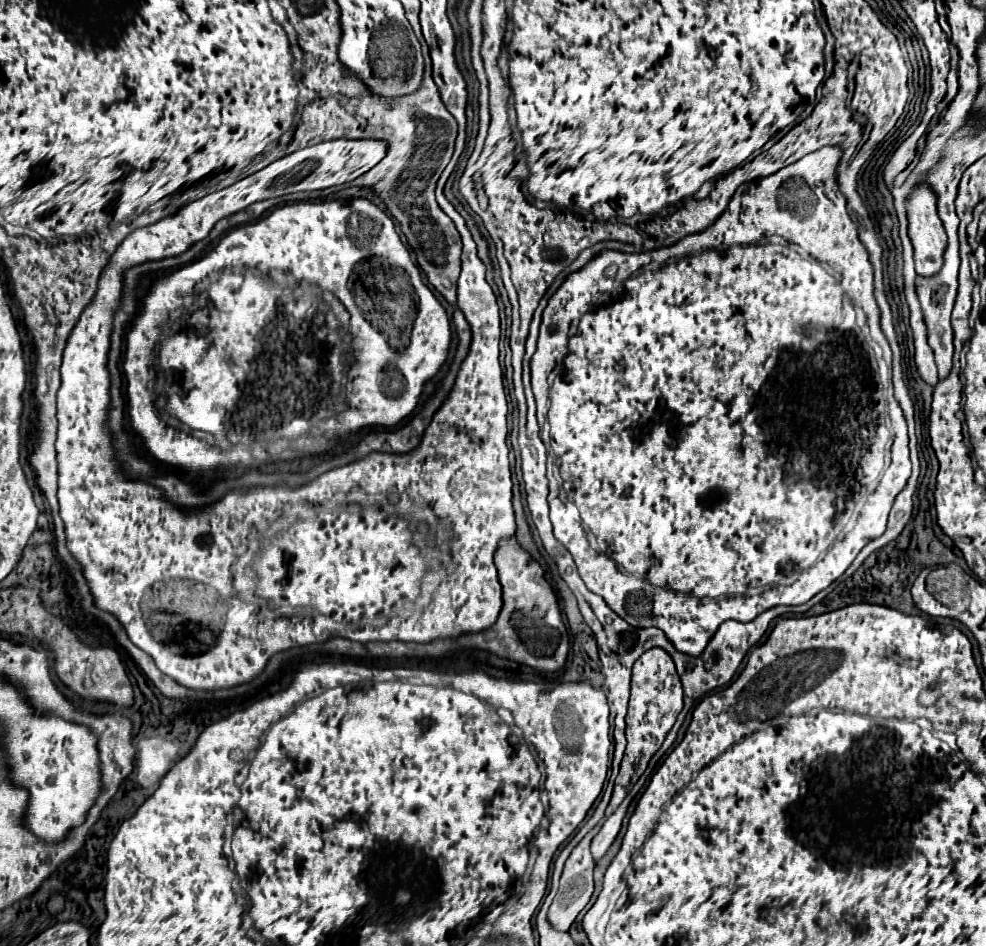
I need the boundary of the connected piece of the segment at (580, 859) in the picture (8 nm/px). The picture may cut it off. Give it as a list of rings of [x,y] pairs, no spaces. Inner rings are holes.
[[[602,822],[580,840],[580,844],[572,850],[572,854],[566,860],[560,878],[560,890],[548,910],[548,920],[554,928],[568,930],[570,924],[576,920],[576,916],[590,902],[590,896],[594,892],[592,872],[596,866],[590,856],[590,840],[596,836],[600,826]]]

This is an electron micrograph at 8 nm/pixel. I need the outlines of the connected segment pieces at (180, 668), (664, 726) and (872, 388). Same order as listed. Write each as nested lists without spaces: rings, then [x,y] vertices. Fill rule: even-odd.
[[[340,138],[320,142],[316,146],[308,146],[304,150],[296,150],[294,154],[280,158],[264,170],[246,176],[244,180],[224,190],[212,192],[196,202],[186,204],[174,216],[162,218],[152,226],[134,230],[110,256],[106,268],[100,274],[98,290],[92,302],[80,314],[80,320],[76,322],[66,342],[62,362],[62,386],[58,390],[60,426],[56,440],[58,502],[60,518],[66,530],[66,548],[82,566],[82,574],[94,598],[94,606],[120,620],[128,638],[140,650],[154,658],[158,670],[184,688],[216,692],[242,686],[260,676],[260,672],[264,672],[274,654],[296,646],[324,642],[326,636],[312,634],[310,618],[302,618],[300,624],[284,620],[284,616],[306,616],[306,610],[316,610],[318,614],[346,626],[348,634],[344,638],[362,644],[390,640],[428,644],[436,638],[456,638],[470,632],[482,632],[498,620],[498,614],[502,610],[502,584],[494,566],[494,554],[500,548],[502,540],[510,540],[516,536],[516,520],[512,508],[512,480],[506,448],[508,404],[498,362],[500,308],[490,284],[484,278],[486,268],[476,256],[476,244],[464,224],[464,218],[446,200],[444,190],[438,192],[438,206],[444,210],[444,214],[450,216],[464,244],[462,272],[458,278],[458,308],[464,312],[472,328],[472,342],[468,356],[460,364],[452,390],[444,398],[438,412],[432,416],[432,422],[424,430],[424,436],[420,438],[420,444],[414,450],[406,454],[372,452],[366,458],[342,468],[334,468],[300,488],[254,486],[248,490],[230,490],[224,498],[204,508],[176,506],[166,498],[162,488],[148,484],[146,480],[126,476],[122,462],[116,460],[116,448],[108,426],[108,352],[114,316],[122,306],[124,274],[134,266],[184,254],[192,244],[206,238],[220,218],[236,214],[254,202],[278,198],[292,192],[312,192],[348,184],[364,172],[372,170],[386,156],[386,152],[388,146],[384,144],[384,140]],[[440,539],[445,542],[443,552],[437,552],[438,546],[441,546],[438,543]],[[456,540],[460,552],[456,552],[454,556],[452,546],[456,544]],[[433,552],[436,556],[442,554],[442,558],[432,558]],[[436,567],[437,570],[447,570],[447,577],[442,580],[439,577],[437,586],[426,586],[430,581],[422,582],[422,578]],[[442,582],[444,594],[434,596],[433,593],[430,602],[415,605],[421,607],[416,609],[417,613],[411,611],[405,618],[394,618],[408,604],[416,602],[416,598],[420,596],[420,588],[421,597],[418,601],[423,600],[423,595],[427,596],[429,588],[432,589],[431,592],[436,592]],[[243,587],[251,587],[252,590],[256,588],[254,596],[264,600],[270,610],[280,612],[282,616],[278,616],[276,620],[268,620],[264,614],[258,614],[256,601],[252,601],[251,597],[250,601],[249,598],[245,600],[244,597],[252,592]]]
[[[652,648],[652,650],[644,652],[634,662],[634,668],[632,668],[632,696],[630,696],[630,706],[628,706],[628,714],[626,714],[628,746],[626,746],[626,752],[624,752],[624,758],[620,764],[620,774],[616,778],[612,800],[606,808],[604,820],[622,804],[622,800],[626,798],[630,788],[644,774],[650,758],[660,750],[668,730],[674,726],[676,716],[682,712],[682,708],[684,708],[684,702],[682,702],[680,676],[678,676],[668,652],[660,650],[660,648]]]
[[[820,148],[768,178],[742,184],[714,226],[690,234],[674,246],[650,252],[650,270],[646,266],[646,254],[600,252],[590,264],[564,280],[542,314],[538,350],[532,356],[530,368],[532,384],[550,386],[550,392],[544,388],[542,400],[535,398],[535,401],[540,438],[547,450],[546,476],[550,482],[547,501],[554,536],[572,554],[588,590],[602,596],[620,618],[636,626],[638,618],[640,622],[648,622],[648,626],[658,626],[680,652],[692,656],[698,656],[706,648],[722,622],[732,618],[750,622],[772,606],[798,606],[828,588],[870,540],[882,536],[894,498],[910,477],[908,427],[894,397],[892,360],[890,368],[880,364],[878,372],[874,352],[882,356],[882,348],[874,340],[876,336],[884,336],[878,326],[880,312],[874,300],[874,284],[870,286],[866,280],[866,272],[870,270],[866,270],[866,256],[862,256],[864,246],[858,240],[856,224],[846,212],[846,200],[836,188],[838,160],[840,148]],[[710,248],[724,248],[724,252],[704,252]],[[868,344],[875,344],[874,352]],[[559,366],[562,372],[550,385],[549,374]]]

